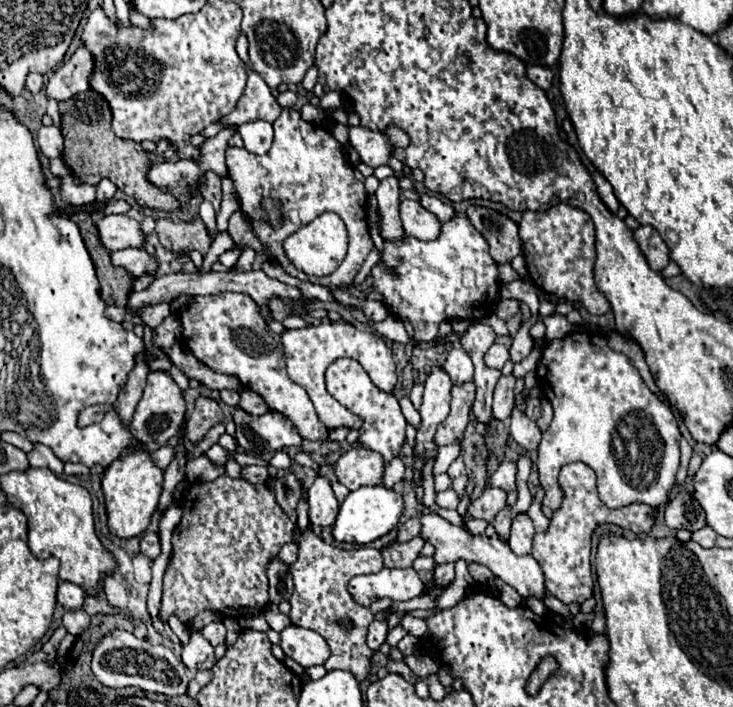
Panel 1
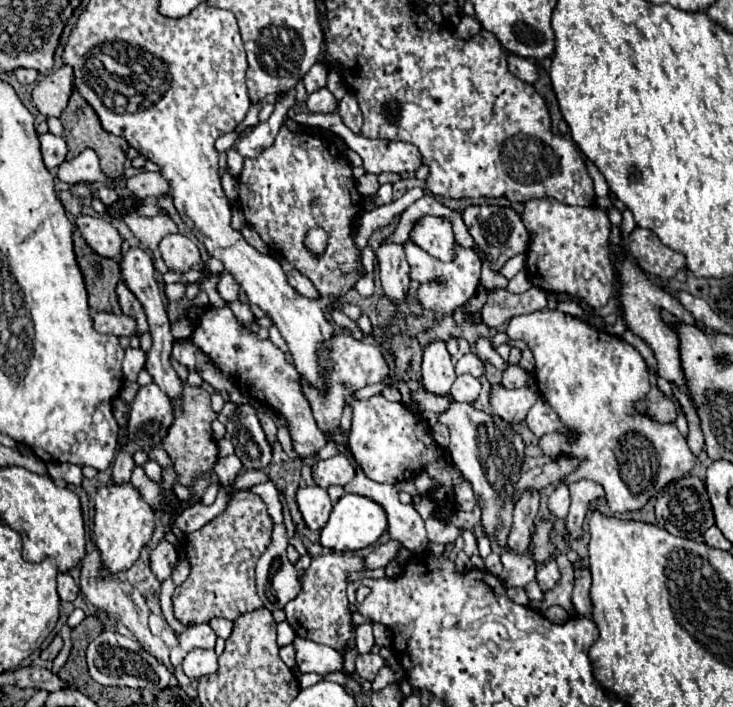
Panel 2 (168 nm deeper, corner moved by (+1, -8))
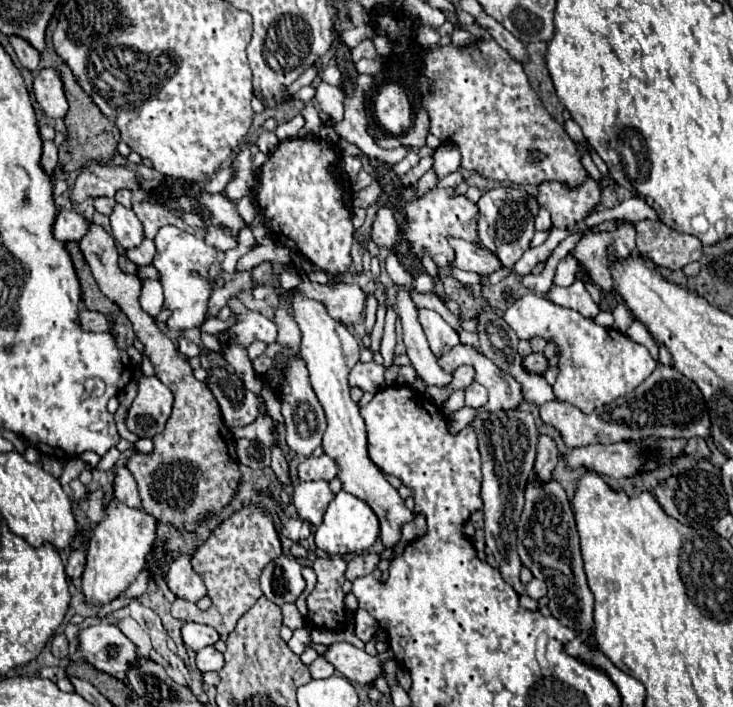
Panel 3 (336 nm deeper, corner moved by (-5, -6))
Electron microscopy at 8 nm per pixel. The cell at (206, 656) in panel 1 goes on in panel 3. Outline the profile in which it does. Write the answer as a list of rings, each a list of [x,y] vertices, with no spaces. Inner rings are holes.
[[[206,646],[196,652],[196,666],[200,672],[218,672],[224,666],[224,656],[214,646]]]

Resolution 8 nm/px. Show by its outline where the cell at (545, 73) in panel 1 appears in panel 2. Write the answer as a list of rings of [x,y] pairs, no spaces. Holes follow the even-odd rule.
[[[512,53],[508,54],[508,69],[512,74],[528,84],[533,84],[538,78],[533,60],[520,58]]]

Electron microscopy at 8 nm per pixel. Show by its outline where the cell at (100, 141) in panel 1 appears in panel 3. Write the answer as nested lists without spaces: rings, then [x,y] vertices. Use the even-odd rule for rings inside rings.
[[[62,64],[58,68],[60,72],[60,78],[62,78],[62,84],[64,84],[64,94],[66,94],[66,100],[70,104],[68,108],[68,114],[64,116],[64,124],[66,124],[66,130],[68,130],[68,138],[66,142],[60,146],[60,162],[64,166],[66,172],[70,170],[80,170],[82,166],[86,166],[90,160],[96,160],[96,162],[106,162],[110,160],[114,154],[116,154],[116,144],[120,142],[120,132],[116,128],[114,122],[110,122],[108,118],[102,116],[102,112],[98,110],[98,106],[92,102],[92,98],[80,88],[80,84],[74,80],[72,76],[72,70]]]

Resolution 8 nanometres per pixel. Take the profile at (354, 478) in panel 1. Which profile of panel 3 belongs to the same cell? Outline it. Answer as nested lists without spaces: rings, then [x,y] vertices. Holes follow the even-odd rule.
[[[308,456],[298,464],[298,478],[300,480],[326,480],[330,482],[338,474],[338,466],[330,456]]]

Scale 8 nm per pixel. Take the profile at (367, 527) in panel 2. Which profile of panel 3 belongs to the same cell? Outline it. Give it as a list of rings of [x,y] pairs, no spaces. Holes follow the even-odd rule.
[[[340,490],[334,496],[334,500],[330,502],[322,524],[316,528],[314,542],[320,550],[324,550],[328,554],[344,556],[344,554],[358,554],[358,552],[368,550],[378,540],[378,534],[380,534],[380,524],[378,524],[376,514],[372,512],[372,508],[366,502],[362,502],[360,498]]]

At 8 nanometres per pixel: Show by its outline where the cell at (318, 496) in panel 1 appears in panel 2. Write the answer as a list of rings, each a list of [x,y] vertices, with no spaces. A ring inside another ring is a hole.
[[[318,484],[300,488],[296,494],[298,508],[304,516],[304,522],[310,530],[322,530],[332,512],[332,500],[324,488]]]

